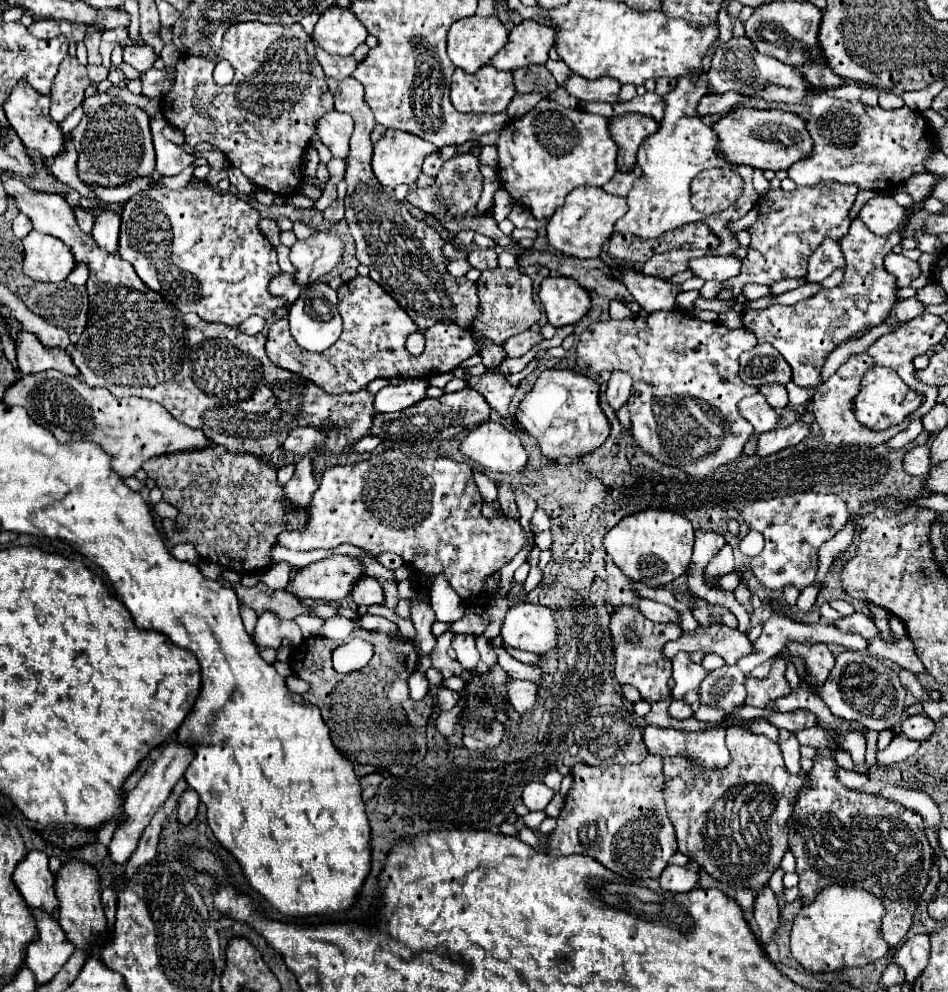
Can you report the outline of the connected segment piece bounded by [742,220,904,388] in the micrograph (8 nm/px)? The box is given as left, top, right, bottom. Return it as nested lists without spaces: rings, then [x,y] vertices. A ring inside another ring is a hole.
[[[854,220],[846,238],[842,238],[842,254],[846,258],[846,272],[836,288],[822,288],[812,298],[800,300],[794,306],[774,304],[764,310],[748,310],[742,314],[742,324],[752,330],[758,342],[772,342],[772,346],[792,366],[792,382],[802,388],[818,388],[820,374],[830,352],[852,338],[856,332],[880,326],[898,302],[896,278],[886,272],[884,256],[902,242],[904,230],[888,236],[876,236],[862,222]]]

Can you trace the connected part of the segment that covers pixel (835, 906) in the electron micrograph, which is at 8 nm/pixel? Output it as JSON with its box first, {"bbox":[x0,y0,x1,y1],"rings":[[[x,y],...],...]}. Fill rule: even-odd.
{"bbox":[790,886,890,972],"rings":[[[828,886],[816,900],[796,914],[790,934],[792,956],[810,972],[834,972],[842,968],[866,966],[886,956],[890,946],[882,938],[882,902],[866,890]]]}

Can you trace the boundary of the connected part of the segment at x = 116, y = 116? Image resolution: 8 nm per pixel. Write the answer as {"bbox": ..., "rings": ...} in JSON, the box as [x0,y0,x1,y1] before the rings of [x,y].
{"bbox":[70,94,156,186],"rings":[[[92,94],[82,102],[84,116],[70,132],[78,150],[78,176],[84,184],[120,186],[126,180],[150,176],[156,166],[150,118],[138,106],[130,106],[112,94]]]}

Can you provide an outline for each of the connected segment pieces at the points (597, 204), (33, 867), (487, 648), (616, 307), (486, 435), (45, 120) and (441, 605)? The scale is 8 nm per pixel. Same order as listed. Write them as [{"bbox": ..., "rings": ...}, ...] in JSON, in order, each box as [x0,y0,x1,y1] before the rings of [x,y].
[{"bbox":[548,188,628,258],"rings":[[[576,188],[566,196],[564,206],[560,206],[548,220],[548,242],[564,256],[576,258],[598,258],[604,244],[614,234],[614,224],[628,210],[628,204],[620,196],[612,196],[602,188]]]},{"bbox":[14,850,58,914],"rings":[[[32,850],[14,870],[14,884],[30,908],[42,908],[48,914],[58,910],[54,894],[54,876],[48,868],[48,856]]]},{"bbox":[476,635,497,667],"rings":[[[482,635],[477,637],[476,646],[480,654],[480,660],[492,667],[497,662],[497,654],[494,652],[494,647],[491,647],[488,640]]]},{"bbox":[609,300,634,320],"rings":[[[616,300],[610,303],[609,314],[612,319],[618,320],[622,320],[626,317],[631,317],[634,315],[623,302]]]},{"bbox":[460,420,528,474],"rings":[[[492,420],[474,426],[462,440],[460,452],[484,470],[506,474],[520,472],[528,460],[518,432]]]},{"bbox":[4,82,66,158],"rings":[[[22,82],[22,86],[16,86],[14,94],[10,94],[10,98],[4,106],[4,112],[8,116],[8,122],[12,124],[12,128],[16,130],[16,134],[20,136],[20,140],[24,142],[24,146],[30,152],[36,152],[42,158],[56,158],[58,154],[64,152],[66,136],[62,132],[60,124],[50,118],[50,98],[38,94],[32,86]]]},{"bbox":[430,574,466,622],"rings":[[[438,574],[432,580],[430,600],[432,600],[432,608],[436,612],[436,620],[440,620],[440,622],[456,622],[464,616],[466,606],[460,600],[460,596],[454,592],[454,588],[448,584],[444,574]]]}]

